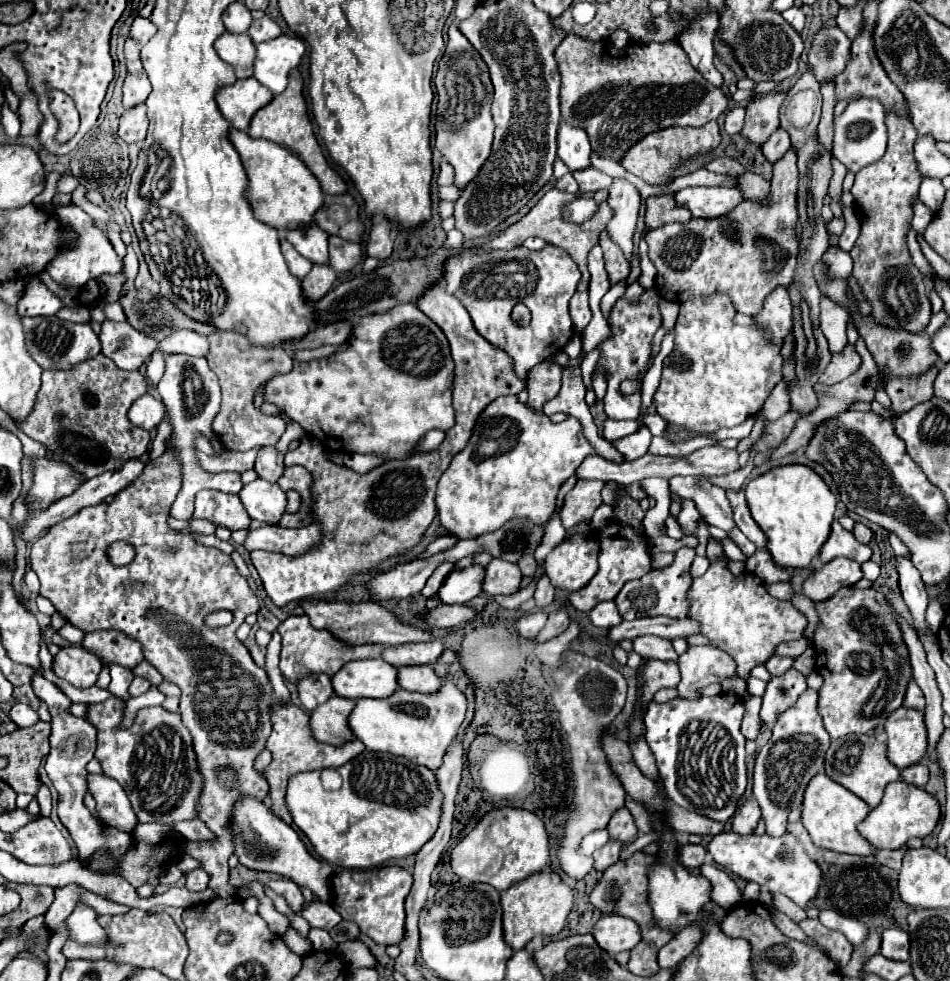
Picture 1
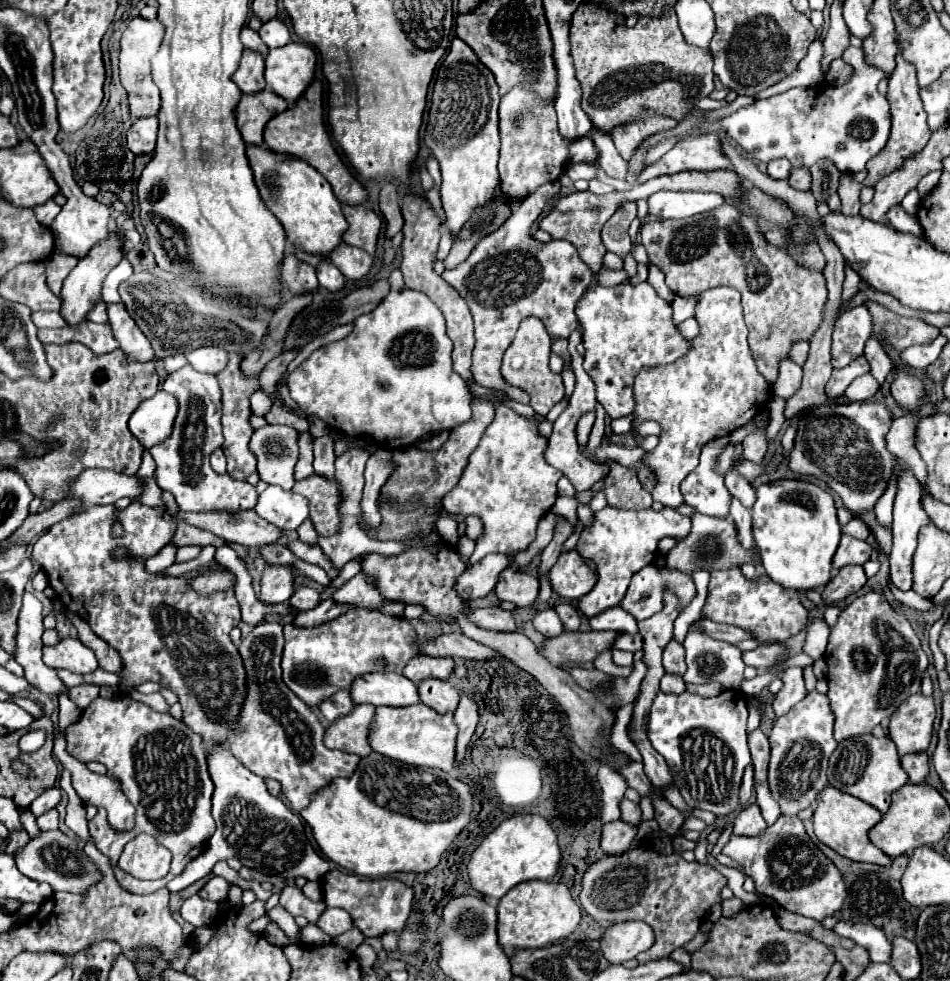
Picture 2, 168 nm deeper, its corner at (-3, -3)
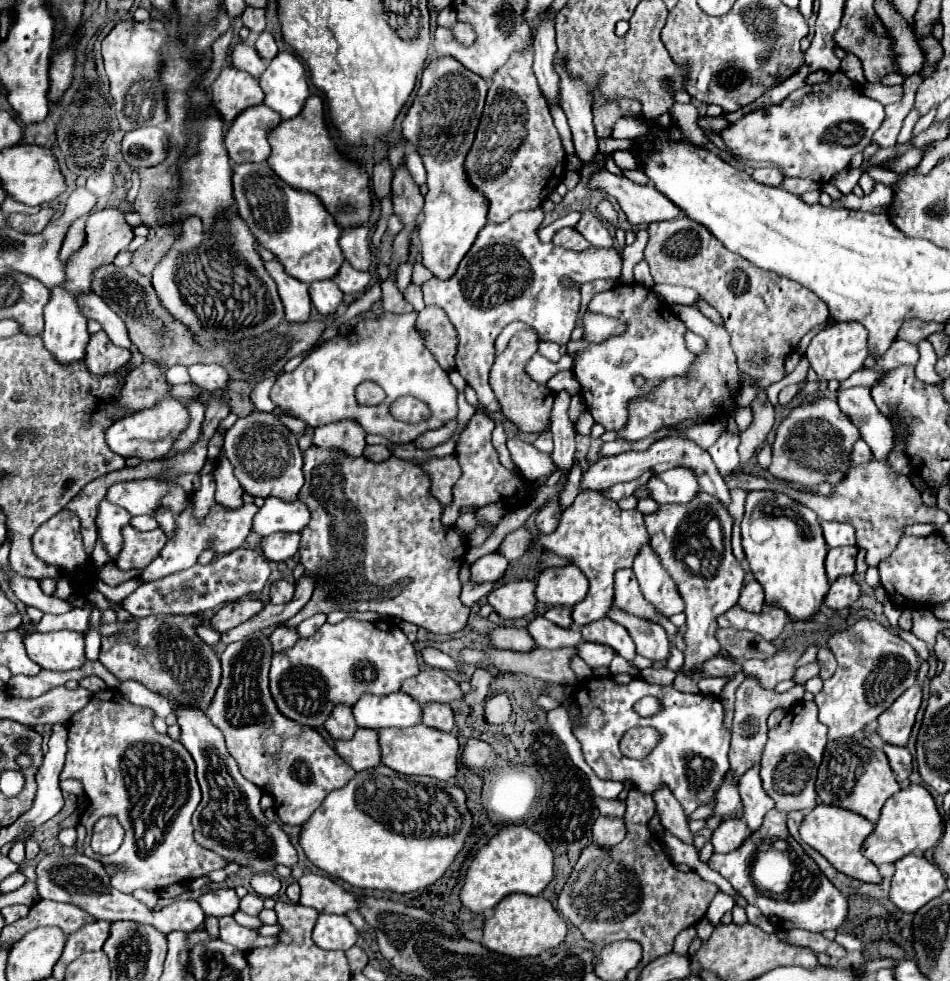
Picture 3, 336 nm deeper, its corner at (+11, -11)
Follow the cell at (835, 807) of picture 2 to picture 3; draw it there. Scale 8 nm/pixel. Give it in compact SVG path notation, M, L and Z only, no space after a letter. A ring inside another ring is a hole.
M820 803L816 809L812 809L804 817L804 821L800 825L800 837L812 849L816 849L820 855L824 855L840 873L860 879L860 881L866 881L866 883L880 883L882 877L878 873L878 867L860 853L862 841L872 833L872 829L874 829L874 823L860 817L858 813Z

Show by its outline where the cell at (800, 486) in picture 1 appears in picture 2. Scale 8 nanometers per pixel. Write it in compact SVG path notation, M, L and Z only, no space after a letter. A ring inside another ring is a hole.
M796 479L760 485L752 507L752 533L766 575L782 587L806 593L824 587L836 575L832 557L840 543L840 525L832 495L818 485Z

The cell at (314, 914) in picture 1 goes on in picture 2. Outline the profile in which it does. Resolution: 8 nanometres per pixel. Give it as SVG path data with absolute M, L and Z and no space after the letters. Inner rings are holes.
M326 909L322 913L322 917L316 923L324 933L328 933L330 937L338 937L346 931L350 931L354 927L354 921L350 917L350 913L342 911L342 909Z

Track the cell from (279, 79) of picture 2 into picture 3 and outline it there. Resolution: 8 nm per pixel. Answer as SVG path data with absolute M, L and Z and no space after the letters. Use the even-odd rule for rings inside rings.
M288 51L278 53L258 81L266 95L264 105L280 113L282 119L296 117L310 95L304 63Z

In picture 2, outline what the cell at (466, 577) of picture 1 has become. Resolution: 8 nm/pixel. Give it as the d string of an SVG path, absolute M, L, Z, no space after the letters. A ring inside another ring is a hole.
M486 555L480 563L470 565L456 581L456 591L464 599L486 597L498 583L500 573L510 565L508 555Z

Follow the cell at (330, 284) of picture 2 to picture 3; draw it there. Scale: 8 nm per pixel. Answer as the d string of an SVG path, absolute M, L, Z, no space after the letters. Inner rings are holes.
M330 279L314 281L310 285L310 299L320 315L332 315L336 307L342 303L342 291Z

